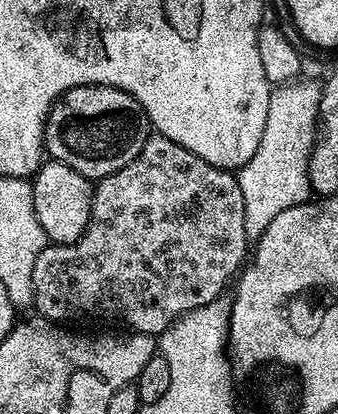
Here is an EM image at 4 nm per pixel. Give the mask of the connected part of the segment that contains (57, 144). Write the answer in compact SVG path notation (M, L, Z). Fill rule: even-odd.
M88 84L67 90L49 109L44 151L52 159L86 176L90 182L96 182L127 166L127 162L143 150L150 134L147 114L131 94L111 86Z

